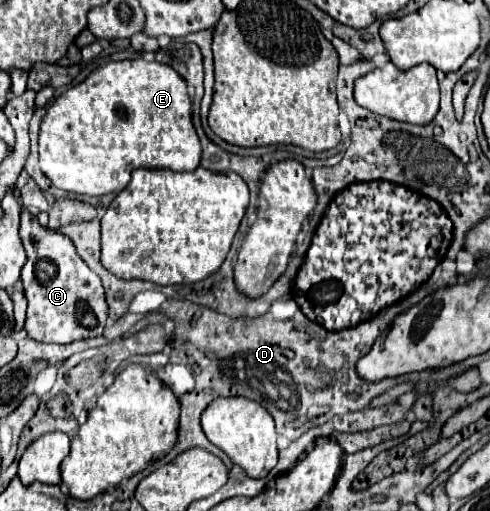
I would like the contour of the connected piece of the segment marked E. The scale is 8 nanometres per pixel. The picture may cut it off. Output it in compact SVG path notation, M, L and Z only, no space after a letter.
M121 60L95 68L81 84L61 94L47 110L39 132L39 166L53 186L87 196L121 192L135 168L193 172L201 162L201 144L191 120L191 98L185 80L161 62Z

